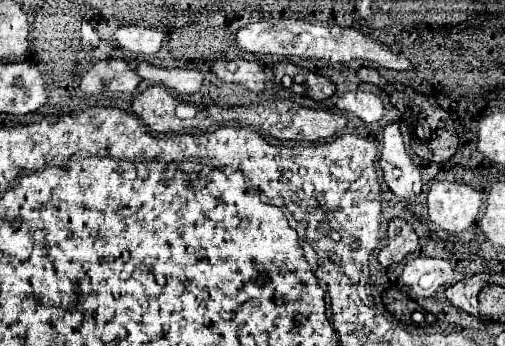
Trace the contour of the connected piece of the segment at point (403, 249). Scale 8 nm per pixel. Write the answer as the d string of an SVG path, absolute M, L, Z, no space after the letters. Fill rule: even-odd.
M395 218L389 222L387 244L379 252L379 262L383 266L391 266L395 262L401 262L415 248L417 248L417 234L413 232L411 224L401 218Z

